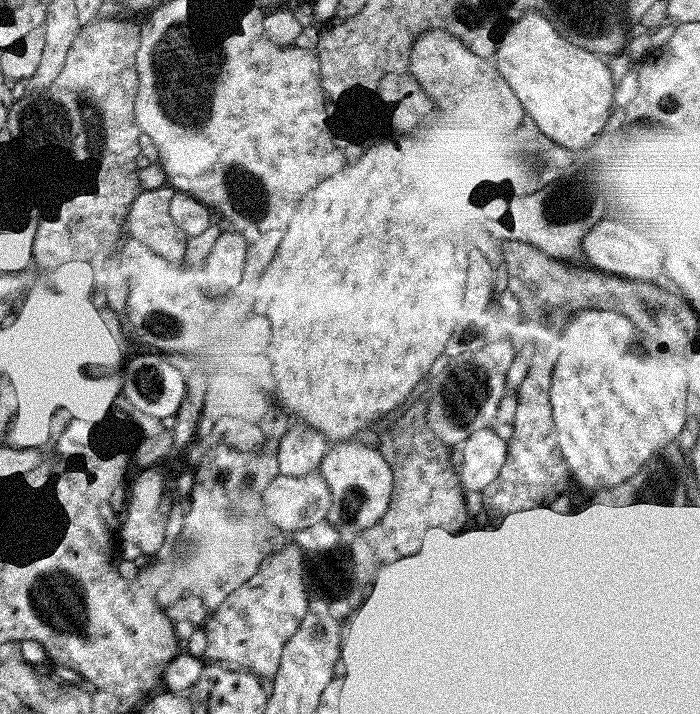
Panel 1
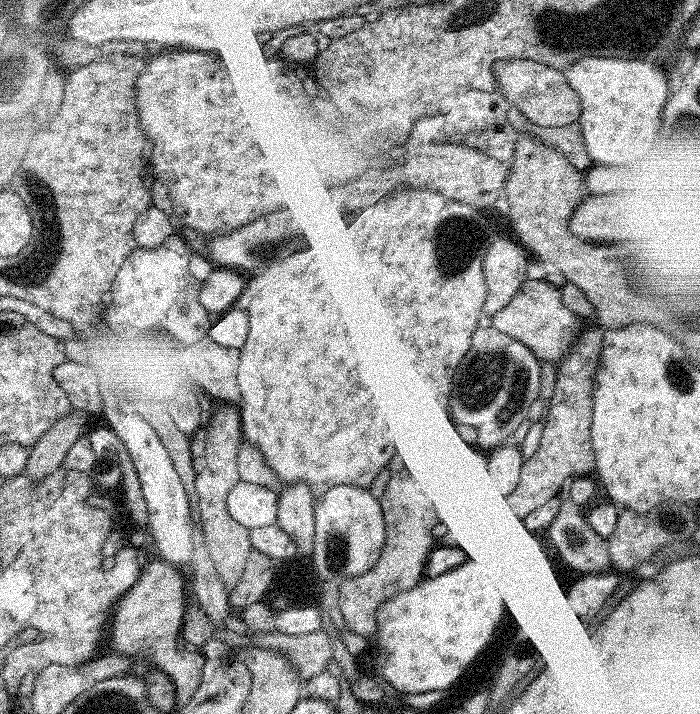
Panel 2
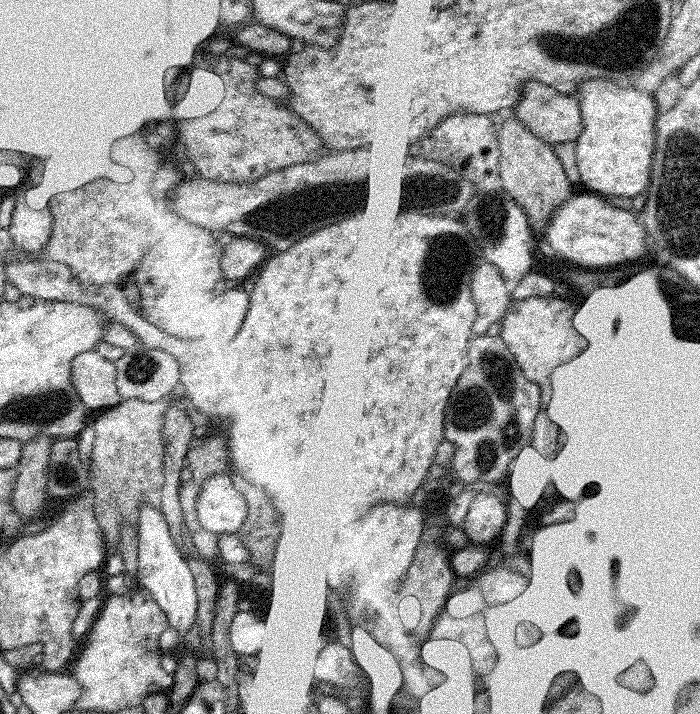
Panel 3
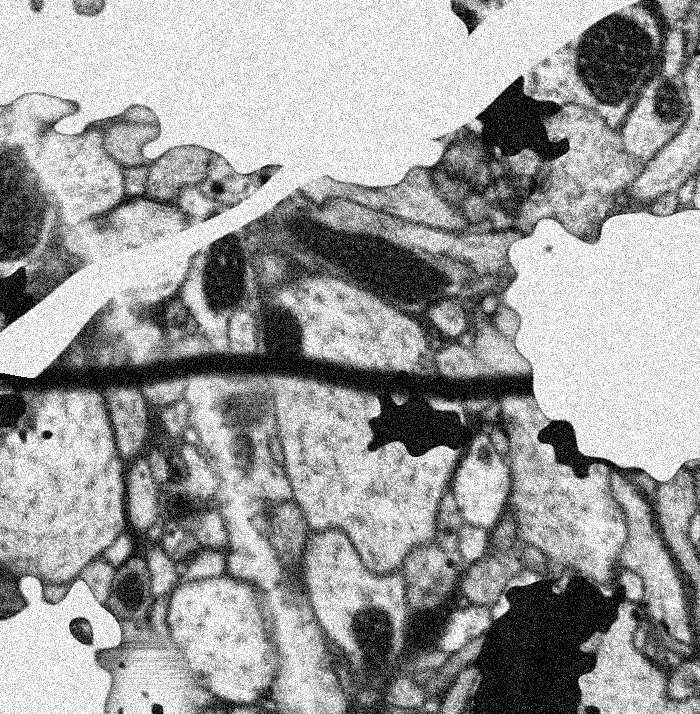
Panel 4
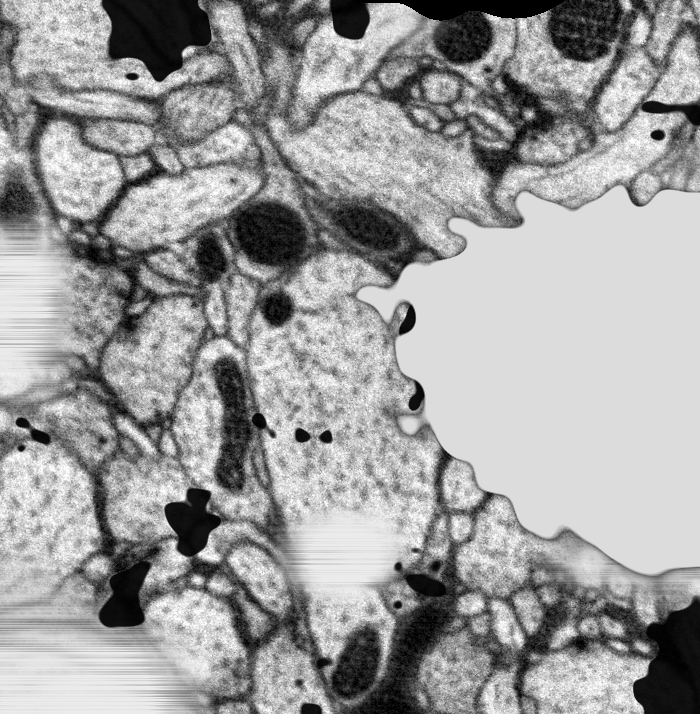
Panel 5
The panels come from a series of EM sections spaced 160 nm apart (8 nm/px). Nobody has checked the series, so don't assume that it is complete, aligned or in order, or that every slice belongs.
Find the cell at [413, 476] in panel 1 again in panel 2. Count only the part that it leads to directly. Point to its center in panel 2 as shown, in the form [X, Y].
[407, 508]

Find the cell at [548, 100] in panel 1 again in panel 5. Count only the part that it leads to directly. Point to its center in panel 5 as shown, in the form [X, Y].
[81, 181]

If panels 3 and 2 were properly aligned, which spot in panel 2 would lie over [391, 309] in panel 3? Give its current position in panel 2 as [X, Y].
[402, 295]

